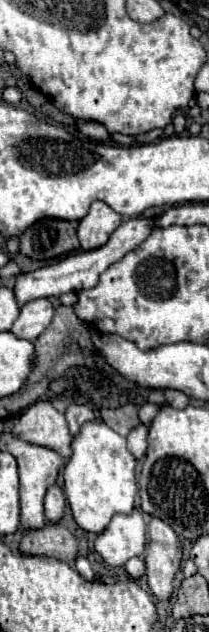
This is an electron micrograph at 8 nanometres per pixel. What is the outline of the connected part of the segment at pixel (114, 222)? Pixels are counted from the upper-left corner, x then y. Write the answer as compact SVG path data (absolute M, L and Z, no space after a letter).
M93 201L89 213L79 221L77 237L83 251L97 249L107 243L109 235L121 225L121 215L115 213L107 203Z

